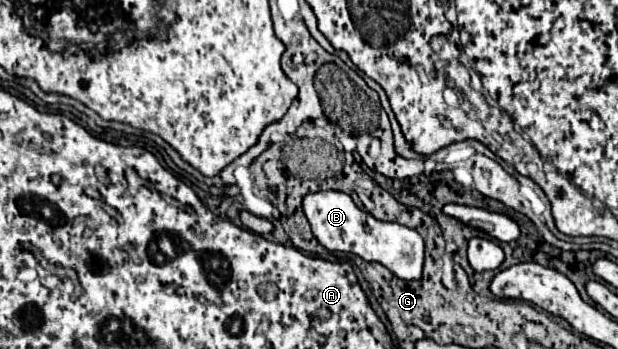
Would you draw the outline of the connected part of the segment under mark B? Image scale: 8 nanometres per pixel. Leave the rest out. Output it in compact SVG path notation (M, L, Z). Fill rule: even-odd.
M318 191L314 195L306 195L304 213L312 225L314 237L328 251L344 251L362 257L364 261L382 263L390 269L398 279L404 281L420 281L424 267L424 239L418 231L408 229L400 223L378 221L370 213L358 209L350 195L342 191Z

